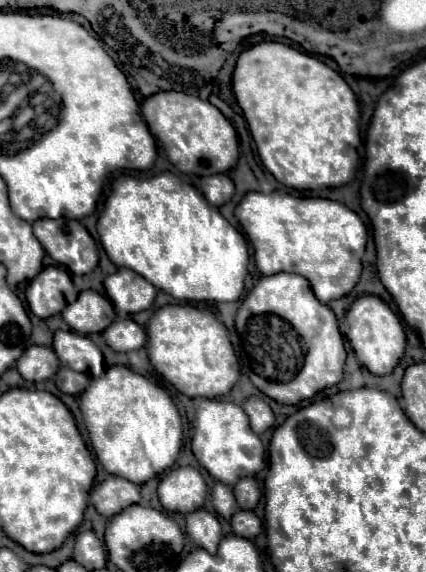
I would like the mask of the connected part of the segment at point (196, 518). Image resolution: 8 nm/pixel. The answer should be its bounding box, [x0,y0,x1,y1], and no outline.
[185,508,223,552]

